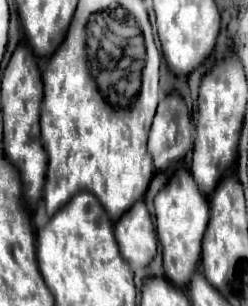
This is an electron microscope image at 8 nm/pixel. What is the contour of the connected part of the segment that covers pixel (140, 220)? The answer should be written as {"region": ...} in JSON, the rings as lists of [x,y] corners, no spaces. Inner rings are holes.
{"region":[[[139,200],[127,214],[115,222],[115,238],[121,256],[133,270],[145,268],[157,254],[157,236],[145,202]]]}

